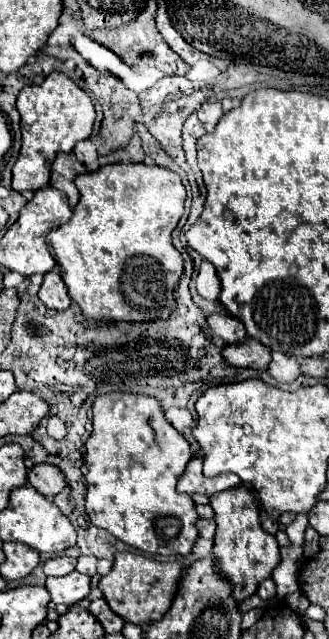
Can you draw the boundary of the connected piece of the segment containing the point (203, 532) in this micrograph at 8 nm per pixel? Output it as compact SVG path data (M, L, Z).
M199 519L197 529L199 529L199 537L213 539L213 535L215 535L215 519Z

